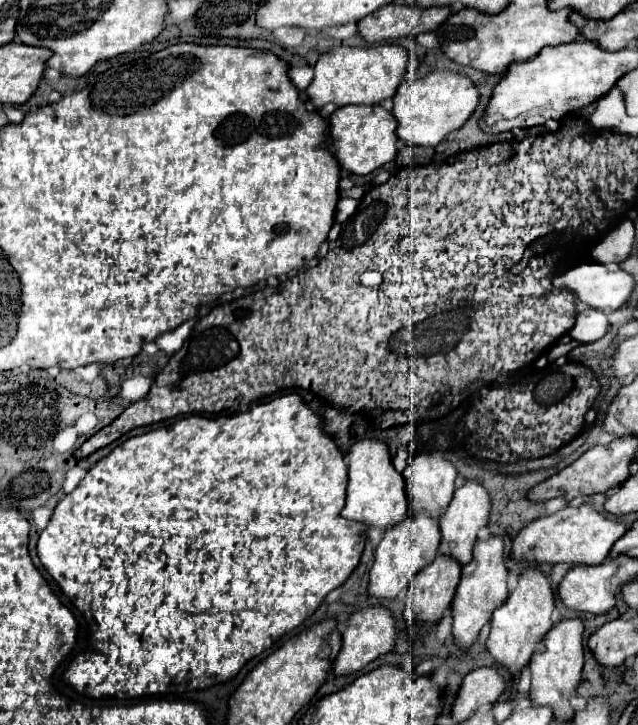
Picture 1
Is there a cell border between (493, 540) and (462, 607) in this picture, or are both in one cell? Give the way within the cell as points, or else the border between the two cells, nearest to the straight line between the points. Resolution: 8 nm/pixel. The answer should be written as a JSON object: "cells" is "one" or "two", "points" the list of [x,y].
{"cells":"one","points":[[491,574],[466,588]]}

